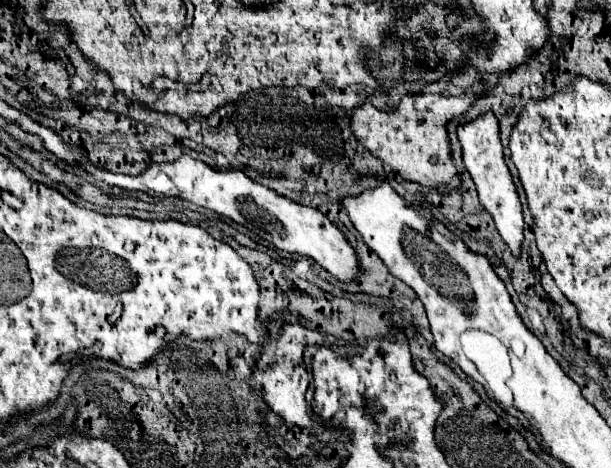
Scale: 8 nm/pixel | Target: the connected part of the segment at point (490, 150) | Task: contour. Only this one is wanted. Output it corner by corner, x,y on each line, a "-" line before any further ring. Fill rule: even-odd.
486,112
482,116
478,116
472,122
460,124
456,128
460,146
462,146
462,160
464,166
468,170
468,174
472,176
480,202
482,206
488,210
488,214
494,218
496,228
502,236
502,240
510,246
512,254
518,256
520,252
520,244
524,240
522,236
522,228
524,228
524,218
522,218
522,204
520,198
516,194
516,186
512,182
512,176
508,172
508,166
504,162
504,154
502,154
502,144
498,138
498,118
492,112

